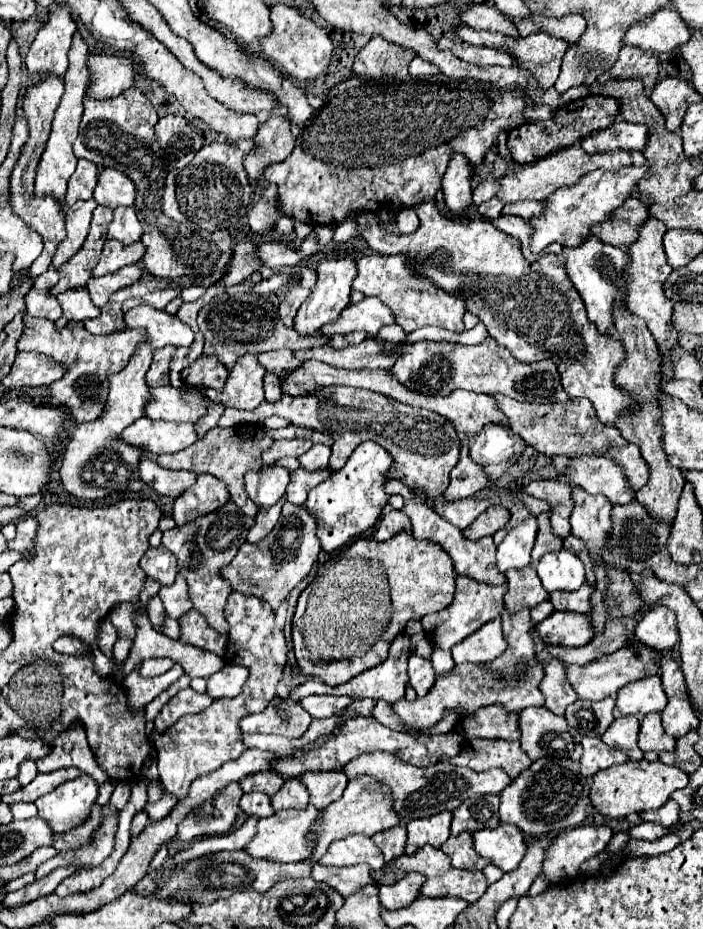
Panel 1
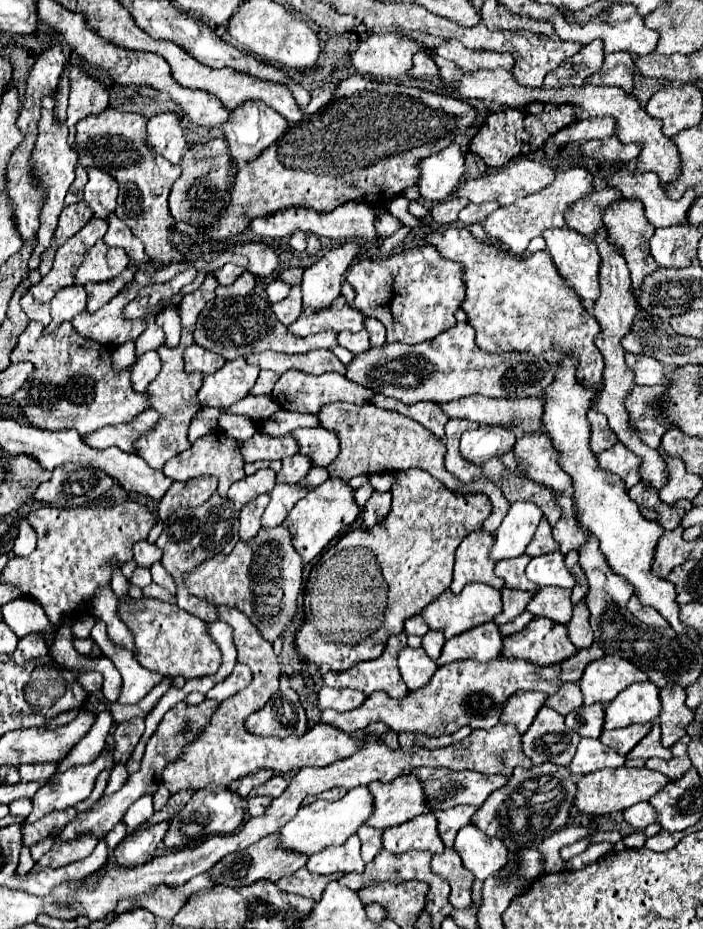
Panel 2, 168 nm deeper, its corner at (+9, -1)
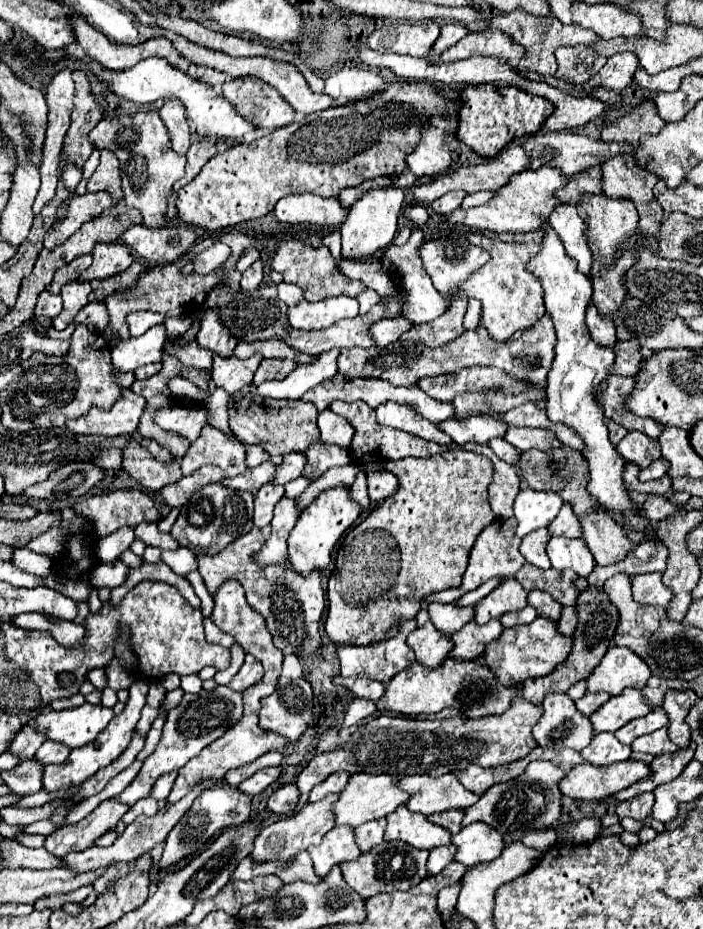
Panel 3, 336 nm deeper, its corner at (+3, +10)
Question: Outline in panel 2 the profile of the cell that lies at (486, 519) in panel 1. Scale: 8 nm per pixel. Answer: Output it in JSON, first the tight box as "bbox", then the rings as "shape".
{"bbox":[297,468,491,672],"shape":[[[421,468],[395,472],[391,494],[391,512],[379,524],[347,532],[311,568],[311,574],[335,574],[331,586],[335,604],[365,606],[371,620],[379,626],[363,642],[347,646],[347,642],[331,642],[315,622],[307,622],[297,634],[297,652],[321,668],[341,672],[357,662],[379,658],[387,638],[401,634],[407,618],[419,614],[419,610],[451,586],[457,546],[469,532],[481,530],[485,518],[491,514],[491,502],[485,494],[463,496],[453,492]]]}

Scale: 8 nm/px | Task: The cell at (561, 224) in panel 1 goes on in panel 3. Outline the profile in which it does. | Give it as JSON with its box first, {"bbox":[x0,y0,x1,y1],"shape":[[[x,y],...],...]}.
{"bbox":[447,167,569,233],"shape":[[[541,167],[537,171],[529,169],[529,171],[513,175],[513,179],[505,187],[501,187],[495,193],[495,197],[491,201],[487,201],[485,205],[471,207],[471,209],[457,209],[451,215],[447,215],[447,219],[451,223],[465,225],[473,231],[483,231],[483,229],[489,229],[489,231],[495,231],[495,233],[537,231],[537,229],[543,227],[543,223],[551,215],[553,207],[557,205],[555,191],[565,187],[565,183],[569,183],[569,177],[563,175],[561,171],[557,171],[557,167]]]}

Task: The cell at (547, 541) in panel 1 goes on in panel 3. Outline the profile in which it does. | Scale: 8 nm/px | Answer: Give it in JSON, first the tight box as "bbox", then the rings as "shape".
{"bbox":[547,503,581,537],"shape":[[[565,503],[561,507],[561,511],[557,513],[557,517],[551,521],[551,525],[547,527],[551,535],[563,535],[563,537],[581,537],[581,527],[579,527],[579,519],[573,515],[571,507]]]}

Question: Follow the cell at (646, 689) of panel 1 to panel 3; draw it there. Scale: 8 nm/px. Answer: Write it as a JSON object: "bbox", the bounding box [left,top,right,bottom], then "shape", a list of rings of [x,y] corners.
{"bbox":[589,689,651,733],"shape":[[[625,689],[621,695],[611,697],[599,711],[595,711],[589,719],[593,723],[595,733],[615,733],[619,727],[629,723],[635,717],[645,717],[651,711],[649,703],[645,703],[645,697],[641,689]]]}

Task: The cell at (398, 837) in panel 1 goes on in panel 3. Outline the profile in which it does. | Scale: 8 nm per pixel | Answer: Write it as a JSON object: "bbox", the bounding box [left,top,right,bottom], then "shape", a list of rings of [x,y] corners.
{"bbox":[355,817,387,851],"shape":[[[383,817],[359,825],[355,829],[355,835],[357,835],[357,845],[361,847],[361,851],[371,851],[375,845],[383,843],[385,827],[387,827],[387,821]]]}

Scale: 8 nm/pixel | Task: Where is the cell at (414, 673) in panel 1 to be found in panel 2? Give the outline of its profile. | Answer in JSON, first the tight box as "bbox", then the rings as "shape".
{"bbox":[399,646,437,690],"shape":[[[407,646],[399,654],[399,670],[409,690],[417,690],[421,686],[427,686],[427,682],[437,670],[437,664],[427,656],[423,648]]]}

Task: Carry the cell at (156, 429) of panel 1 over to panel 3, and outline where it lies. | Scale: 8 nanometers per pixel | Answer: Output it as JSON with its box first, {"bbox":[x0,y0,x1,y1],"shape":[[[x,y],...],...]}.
{"bbox":[67,389,145,437],"shape":[[[127,389],[109,411],[93,407],[87,415],[67,423],[67,427],[79,435],[105,435],[105,437],[129,435],[137,429],[143,411],[145,399]]]}

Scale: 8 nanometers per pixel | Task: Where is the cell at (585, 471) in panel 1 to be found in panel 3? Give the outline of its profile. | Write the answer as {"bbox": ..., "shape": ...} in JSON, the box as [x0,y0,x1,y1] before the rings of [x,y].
{"bbox":[505,427,561,451],"shape":[[[509,427],[505,433],[505,439],[507,439],[507,443],[511,443],[519,451],[529,451],[529,449],[551,451],[551,449],[561,447],[561,441],[553,435],[553,431],[545,431],[545,429]]]}

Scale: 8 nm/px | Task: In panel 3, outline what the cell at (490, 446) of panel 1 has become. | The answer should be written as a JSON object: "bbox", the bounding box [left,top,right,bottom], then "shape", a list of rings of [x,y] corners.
{"bbox":[439,415,507,445],"shape":[[[473,415],[473,417],[467,417],[465,421],[447,419],[439,427],[447,435],[451,435],[451,439],[457,445],[465,445],[465,443],[487,445],[489,439],[505,437],[505,431],[507,431],[507,423],[501,423],[501,419],[495,419],[489,415]]]}

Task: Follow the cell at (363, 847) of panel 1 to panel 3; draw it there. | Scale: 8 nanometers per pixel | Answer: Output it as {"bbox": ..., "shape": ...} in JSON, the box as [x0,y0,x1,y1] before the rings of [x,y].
{"bbox":[309,827,361,877],"shape":[[[333,827],[319,845],[309,847],[309,855],[315,865],[315,873],[325,877],[335,865],[359,859],[361,849],[355,843],[353,829],[349,827]]]}

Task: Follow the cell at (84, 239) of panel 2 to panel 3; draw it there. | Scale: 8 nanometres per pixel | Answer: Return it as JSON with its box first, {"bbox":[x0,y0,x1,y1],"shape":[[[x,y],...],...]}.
{"bbox":[47,255,93,295],"shape":[[[81,255],[81,257],[73,259],[73,263],[63,265],[63,267],[57,271],[57,275],[53,277],[53,283],[49,285],[49,289],[47,289],[47,291],[57,295],[65,283],[69,283],[69,281],[77,279],[77,275],[79,275],[83,269],[87,269],[87,267],[91,265],[91,259],[93,259],[91,255]]]}

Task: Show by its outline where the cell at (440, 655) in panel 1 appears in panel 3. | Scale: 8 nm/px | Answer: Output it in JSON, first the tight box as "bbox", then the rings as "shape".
{"bbox":[429,603,473,637],"shape":[[[431,603],[429,605],[429,617],[435,629],[449,637],[455,631],[459,631],[465,623],[473,619],[473,607],[457,607],[457,605],[443,605],[443,603]]]}

